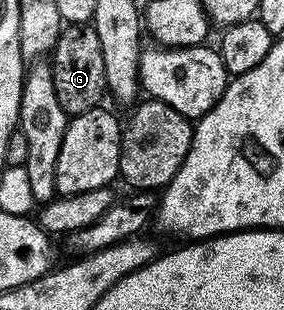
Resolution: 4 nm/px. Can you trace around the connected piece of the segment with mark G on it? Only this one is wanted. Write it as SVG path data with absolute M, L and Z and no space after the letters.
M67 24L59 32L55 49L49 55L53 72L53 88L57 88L57 100L68 116L89 112L100 105L107 94L105 63L101 61L101 44L91 24Z

